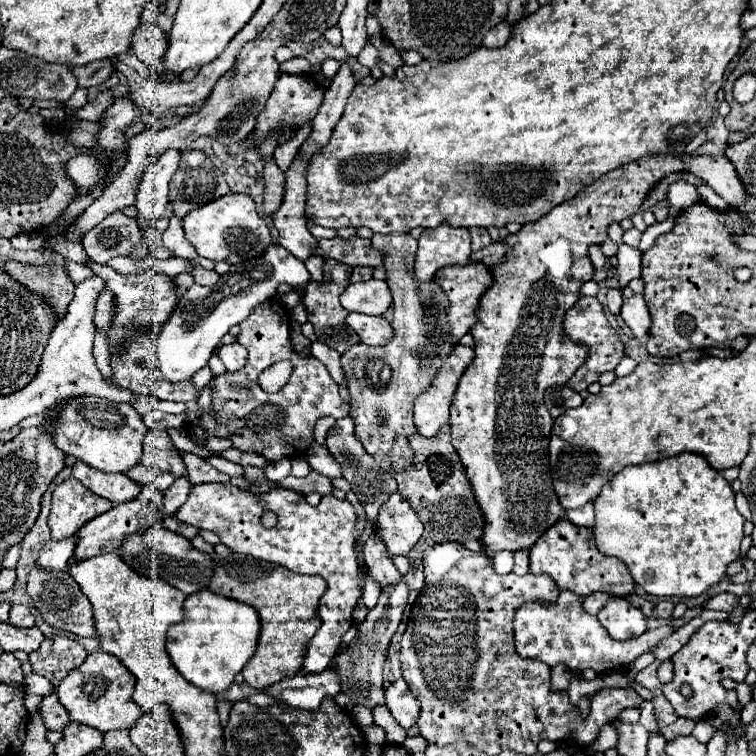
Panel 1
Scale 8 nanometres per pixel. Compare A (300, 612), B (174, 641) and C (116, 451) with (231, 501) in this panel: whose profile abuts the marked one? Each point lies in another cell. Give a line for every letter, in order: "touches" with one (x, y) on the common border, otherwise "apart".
A: touches (299, 573)
B: apart
C: apart

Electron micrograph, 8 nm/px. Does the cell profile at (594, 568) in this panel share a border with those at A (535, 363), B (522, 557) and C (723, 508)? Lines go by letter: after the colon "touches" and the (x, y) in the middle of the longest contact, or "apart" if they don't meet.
A: touches (545, 532)
B: touches (529, 560)
C: touches (612, 557)

